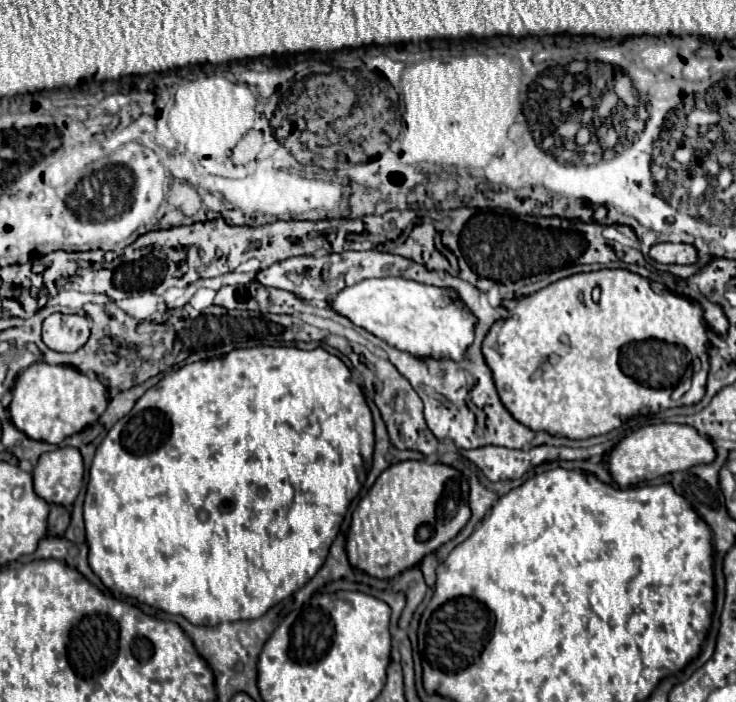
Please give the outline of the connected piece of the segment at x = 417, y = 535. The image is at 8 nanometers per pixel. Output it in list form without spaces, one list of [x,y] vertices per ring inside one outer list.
[[[425,460],[393,464],[377,478],[353,512],[347,536],[349,562],[369,576],[393,578],[455,538],[469,518],[469,482],[459,470]]]

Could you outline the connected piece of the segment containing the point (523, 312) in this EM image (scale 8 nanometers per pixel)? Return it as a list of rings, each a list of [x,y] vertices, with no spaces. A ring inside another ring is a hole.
[[[599,270],[599,272],[587,272],[587,274],[575,274],[575,276],[569,276],[569,278],[563,278],[563,280],[557,280],[553,284],[549,284],[547,288],[539,290],[537,294],[531,294],[531,296],[525,296],[519,300],[517,308],[511,312],[509,318],[505,320],[499,320],[493,324],[493,328],[489,330],[489,334],[485,336],[483,340],[483,356],[489,364],[489,368],[493,370],[493,380],[495,380],[495,386],[497,386],[497,392],[499,392],[499,398],[501,402],[507,406],[507,410],[513,414],[515,420],[519,420],[521,424],[525,424],[527,428],[531,430],[545,430],[553,436],[567,436],[567,438],[573,438],[573,440],[581,440],[581,438],[589,438],[589,436],[599,436],[599,434],[609,434],[611,430],[619,428],[625,420],[633,418],[635,414],[639,414],[643,408],[649,408],[651,406],[651,398],[653,398],[653,412],[659,412],[659,410],[665,410],[665,408],[677,408],[677,406],[693,406],[697,404],[703,396],[705,396],[705,380],[707,380],[707,372],[709,372],[709,338],[707,338],[707,322],[703,318],[703,308],[697,300],[691,300],[691,298],[685,298],[685,296],[679,296],[675,292],[669,292],[663,284],[653,284],[651,280],[639,276],[639,274],[633,274],[629,270]],[[599,286],[601,288],[601,296],[599,296],[599,302],[593,302],[591,298],[591,290]],[[643,340],[663,340],[663,342],[671,342],[671,344],[681,344],[685,346],[695,360],[699,360],[699,374],[693,376],[693,384],[691,388],[679,398],[679,402],[673,402],[669,396],[671,396],[671,390],[669,388],[649,388],[637,380],[633,380],[631,376],[623,374],[621,366],[619,366],[619,352],[625,344],[629,342],[643,342]]]

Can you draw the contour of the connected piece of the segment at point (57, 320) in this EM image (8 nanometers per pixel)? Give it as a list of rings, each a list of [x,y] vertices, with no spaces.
[[[51,314],[43,320],[43,342],[55,352],[79,350],[89,334],[89,322],[81,314]]]

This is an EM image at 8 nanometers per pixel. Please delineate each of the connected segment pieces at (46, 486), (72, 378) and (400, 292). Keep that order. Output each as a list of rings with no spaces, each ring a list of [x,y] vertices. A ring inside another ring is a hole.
[[[73,446],[45,452],[33,468],[35,492],[49,504],[71,506],[83,486],[83,458]]]
[[[37,362],[15,380],[9,412],[13,424],[29,438],[59,444],[63,438],[95,424],[105,412],[107,402],[107,388],[97,378],[89,378],[71,366]]]
[[[399,276],[371,278],[349,286],[333,298],[331,306],[353,324],[419,360],[449,358],[461,362],[467,358],[467,350],[475,340],[477,318],[467,310],[467,306],[463,306],[461,300],[457,300],[455,290],[421,284]]]

